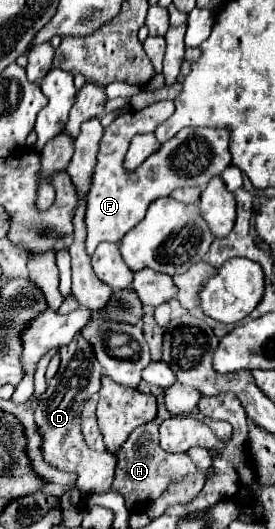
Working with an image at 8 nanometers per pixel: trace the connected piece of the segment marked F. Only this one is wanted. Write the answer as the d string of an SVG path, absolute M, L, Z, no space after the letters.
M158 101L142 111L130 111L126 115L120 115L114 125L116 129L112 129L110 125L104 129L102 141L100 141L100 149L96 155L96 165L92 171L92 185L90 191L86 195L86 215L84 215L84 223L88 229L88 237L86 237L86 253L92 255L94 249L98 247L98 243L102 241L110 241L110 243L118 243L134 225L138 225L144 215L148 205L154 199L160 197L168 197L174 189L178 187L206 187L208 179L214 175L220 175L232 161L230 151L228 151L228 139L230 133L224 129L182 129L178 135L174 135L170 141L166 141L162 145L162 149L158 153L154 153L150 159L146 159L146 163L142 167L138 167L138 171L134 171L134 175L126 175L126 171L122 171L122 155L126 155L126 147L130 143L130 139L142 131L156 131L156 127L160 123L164 123L170 115L174 113L174 103L172 101Z

